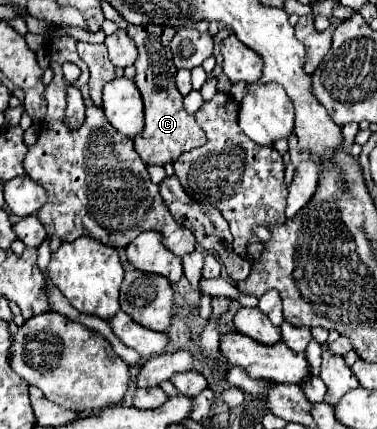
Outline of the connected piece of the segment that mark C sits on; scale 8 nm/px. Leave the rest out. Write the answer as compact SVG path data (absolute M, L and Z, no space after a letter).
M147 24L147 26L129 26L127 34L139 48L139 58L135 60L137 74L133 78L135 86L139 88L145 104L145 130L135 138L135 150L147 164L159 164L175 162L183 152L189 152L193 148L203 146L205 134L201 126L195 122L195 116L187 114L183 110L183 96L175 88L175 64L171 54L171 40L175 36L173 26L159 26L159 24Z

